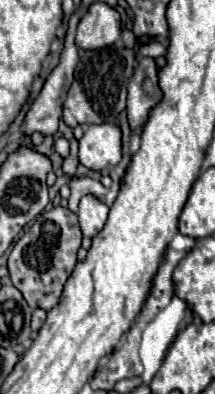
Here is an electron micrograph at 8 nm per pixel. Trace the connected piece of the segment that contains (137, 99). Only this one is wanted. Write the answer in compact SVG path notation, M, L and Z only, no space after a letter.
M140 58L134 76L128 84L128 124L132 134L140 134L150 110L162 100L162 90L158 86L158 70L152 58Z

